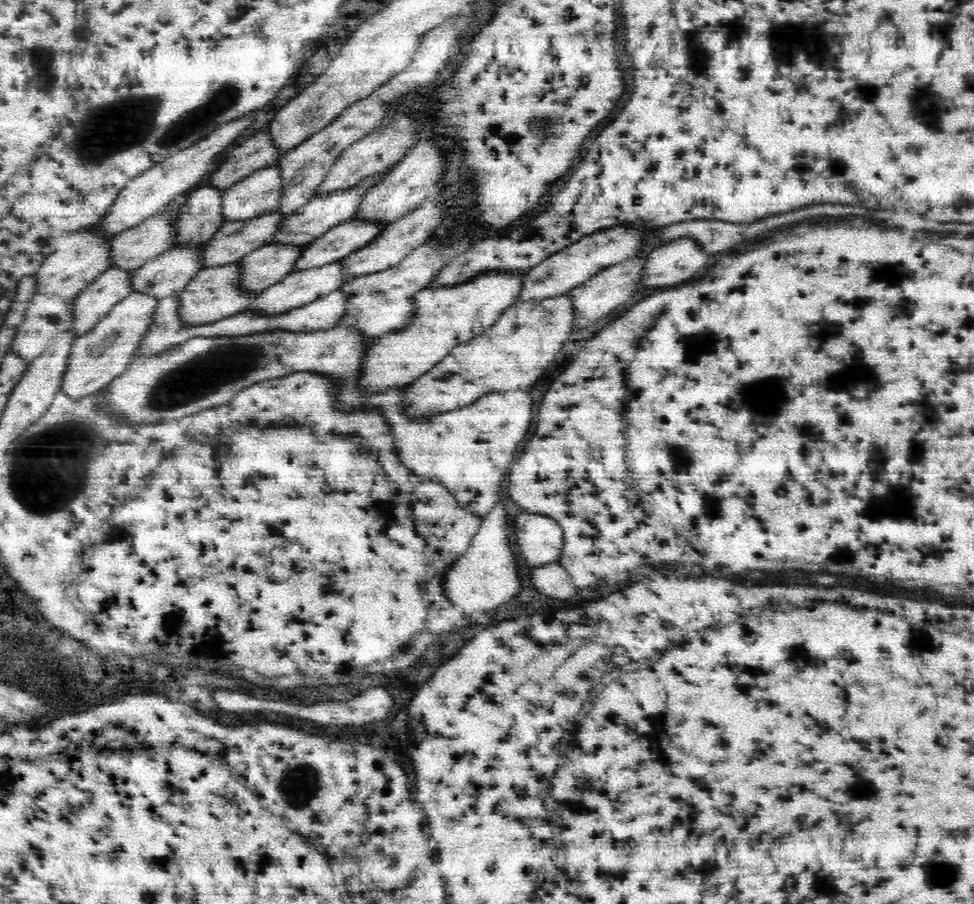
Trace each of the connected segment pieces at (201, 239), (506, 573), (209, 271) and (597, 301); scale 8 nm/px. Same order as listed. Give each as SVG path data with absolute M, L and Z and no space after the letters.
M214 185L193 188L174 218L174 245L206 243L225 223L222 189Z
M496 504L494 510L482 519L478 532L472 538L468 550L454 562L454 566L446 574L444 592L448 600L458 606L466 614L470 612L488 612L518 595L522 588L516 568L516 556L508 540L508 515L504 504Z
M240 262L225 264L222 267L201 268L190 280L188 286L178 294L178 312L184 325L201 325L243 312L258 298L259 293L246 293L240 287Z
M634 258L606 267L595 274L588 282L569 291L572 303L574 303L574 331L592 325L594 320L606 317L609 312L616 310L618 306L626 304L638 292L638 284L640 284L642 274L644 274L644 264L646 264L645 259Z

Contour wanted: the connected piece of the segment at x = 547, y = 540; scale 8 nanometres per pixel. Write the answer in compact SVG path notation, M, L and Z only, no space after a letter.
M520 514L514 523L515 546L530 567L559 562L564 536L556 520L538 514Z

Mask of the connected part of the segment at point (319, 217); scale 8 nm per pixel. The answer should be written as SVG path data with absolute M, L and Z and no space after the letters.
M392 167L385 168L382 172L369 176L366 180L356 184L355 187L324 193L323 195L315 195L306 205L301 208L300 212L286 216L285 220L280 224L278 232L274 236L274 240L270 242L272 245L296 245L296 247L305 247L315 238L322 236L331 228L338 226L340 223L352 219L360 202L364 200L364 196L368 194L370 188L374 188L376 184L380 184L380 180L384 180L384 176L392 170Z

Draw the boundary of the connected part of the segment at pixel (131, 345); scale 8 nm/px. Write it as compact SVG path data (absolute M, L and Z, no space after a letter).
M132 291L126 298L115 304L88 332L72 342L68 356L68 370L62 380L62 388L72 400L91 395L104 389L112 380L128 370L134 360L140 342L144 340L152 323L158 299L150 293Z

